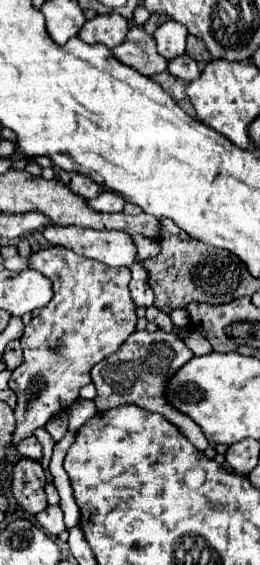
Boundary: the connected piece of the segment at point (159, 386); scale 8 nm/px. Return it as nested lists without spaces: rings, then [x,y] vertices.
[[[145,330],[133,332],[113,356],[107,356],[99,364],[95,364],[91,370],[91,378],[97,388],[97,398],[95,398],[97,410],[103,412],[103,410],[117,408],[123,404],[135,404],[139,408],[159,412],[199,452],[205,452],[209,442],[205,440],[205,434],[201,432],[201,428],[197,428],[197,424],[193,424],[193,420],[189,420],[187,416],[181,416],[181,412],[173,412],[173,408],[169,408],[165,404],[165,380],[169,380],[169,376],[173,376],[173,372],[177,372],[191,358],[193,358],[193,352],[185,346],[185,342],[177,334],[167,334],[163,330],[157,330],[153,334],[149,334]]]

